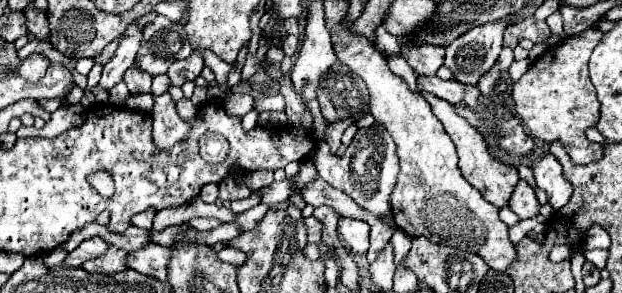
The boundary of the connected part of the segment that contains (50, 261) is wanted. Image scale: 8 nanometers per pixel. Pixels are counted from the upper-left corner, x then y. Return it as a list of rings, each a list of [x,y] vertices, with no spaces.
[[[58,246],[58,248],[44,254],[44,264],[46,266],[60,266],[62,260],[66,260],[66,256],[68,256],[68,252],[62,246]]]

